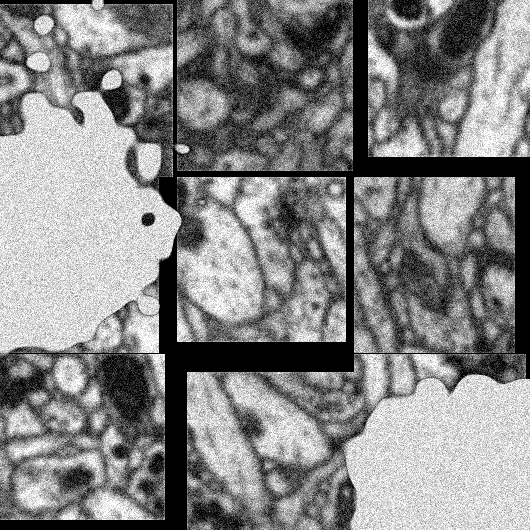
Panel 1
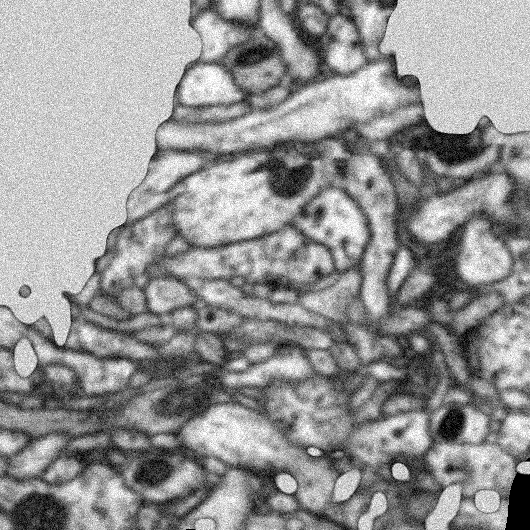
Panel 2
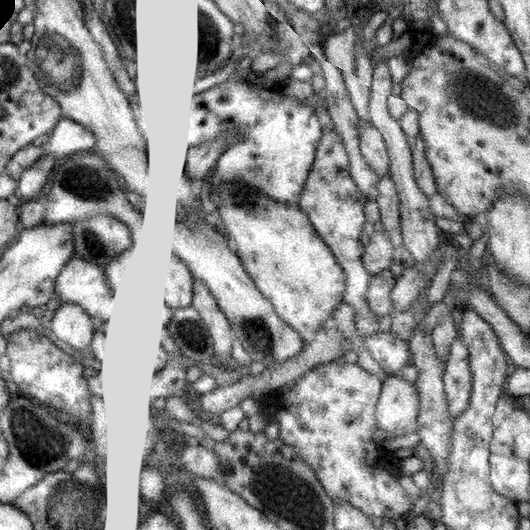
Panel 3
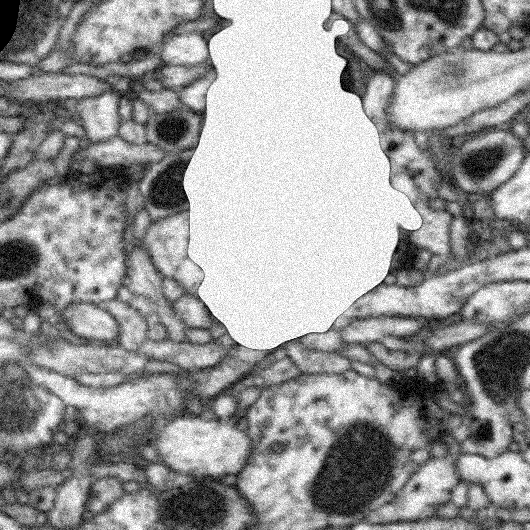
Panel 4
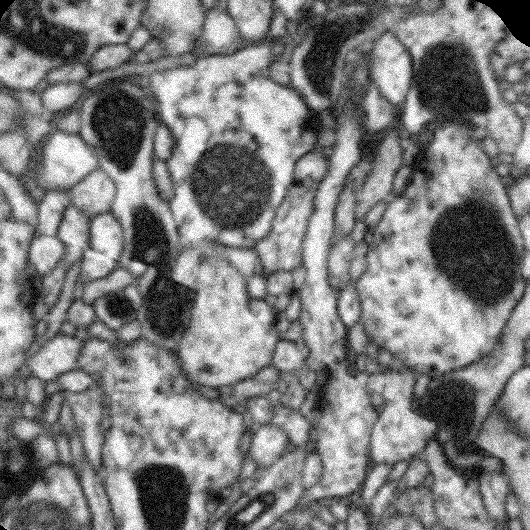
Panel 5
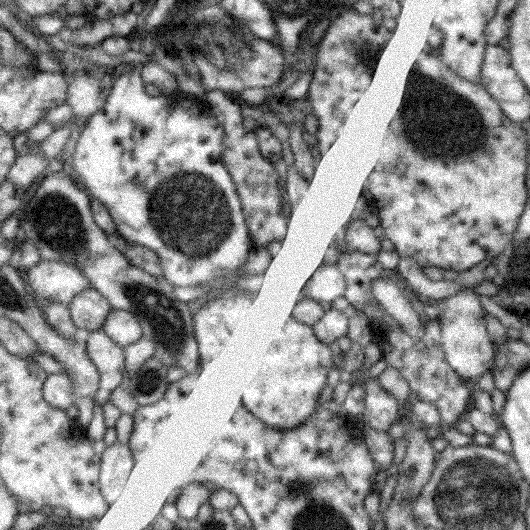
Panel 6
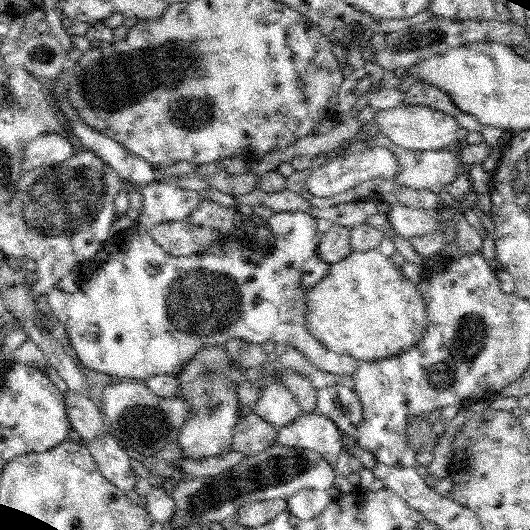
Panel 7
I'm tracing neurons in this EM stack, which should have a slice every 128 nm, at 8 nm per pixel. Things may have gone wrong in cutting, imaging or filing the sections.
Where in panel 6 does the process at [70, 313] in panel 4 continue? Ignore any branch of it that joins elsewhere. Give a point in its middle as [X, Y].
[382, 410]

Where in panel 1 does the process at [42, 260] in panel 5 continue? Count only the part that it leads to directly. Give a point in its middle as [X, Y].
[69, 373]

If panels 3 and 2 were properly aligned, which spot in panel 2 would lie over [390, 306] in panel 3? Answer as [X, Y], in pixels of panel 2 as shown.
[160, 294]

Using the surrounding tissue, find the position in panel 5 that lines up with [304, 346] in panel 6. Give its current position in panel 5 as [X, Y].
[254, 345]

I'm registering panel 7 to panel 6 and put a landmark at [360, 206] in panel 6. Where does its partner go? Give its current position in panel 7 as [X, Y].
[231, 168]

